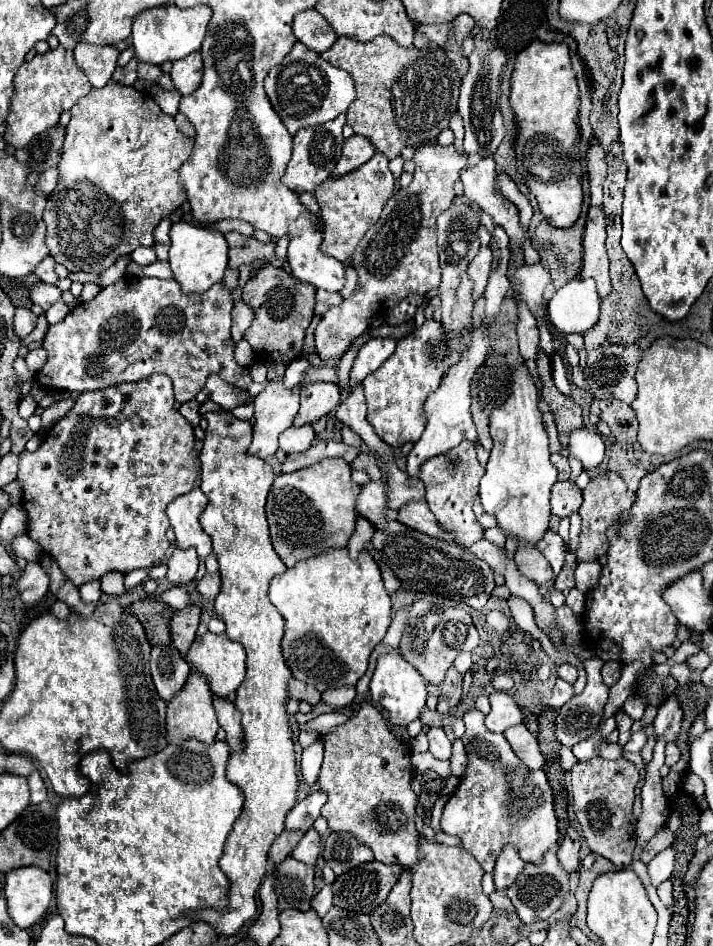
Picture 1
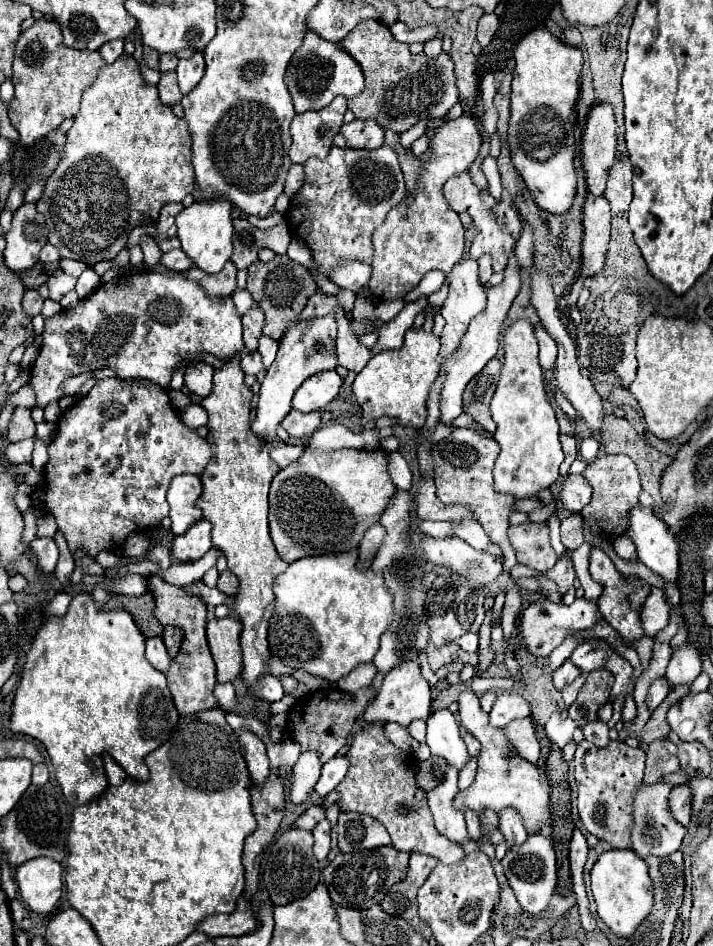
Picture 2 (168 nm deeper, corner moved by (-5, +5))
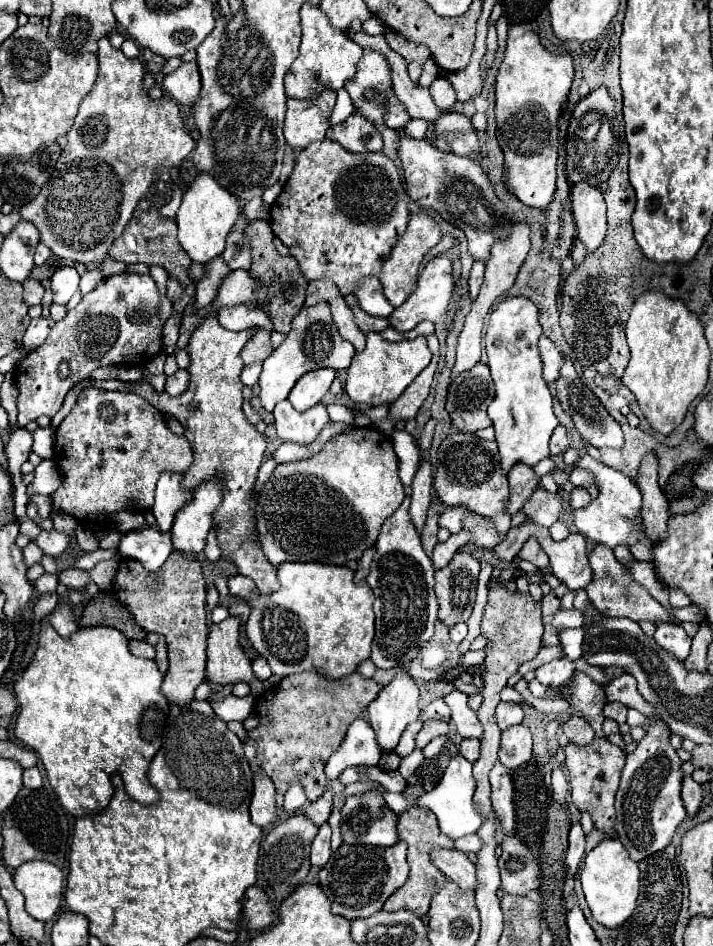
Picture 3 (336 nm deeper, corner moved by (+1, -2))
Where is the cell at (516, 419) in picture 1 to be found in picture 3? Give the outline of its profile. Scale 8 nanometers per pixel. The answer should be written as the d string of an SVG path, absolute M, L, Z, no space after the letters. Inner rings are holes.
M525 297L503 299L491 313L487 327L487 357L495 383L495 399L487 415L495 427L495 441L499 445L501 469L509 473L517 463L535 467L541 459L549 457L549 439L559 425L553 415L553 397L541 377L541 357L537 341L541 327L537 321L537 307Z

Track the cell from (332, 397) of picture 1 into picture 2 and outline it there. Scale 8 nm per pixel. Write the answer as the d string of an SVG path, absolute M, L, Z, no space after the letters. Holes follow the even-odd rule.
M335 370L319 372L307 378L293 396L293 408L299 412L323 410L339 392L343 380Z

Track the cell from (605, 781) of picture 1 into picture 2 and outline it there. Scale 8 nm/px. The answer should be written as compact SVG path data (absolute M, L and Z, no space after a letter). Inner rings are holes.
M589 740L577 744L577 752L573 758L575 780L577 780L577 802L579 816L585 824L587 832L595 834L599 840L609 842L613 848L629 848L631 846L631 806L633 794L643 778L645 768L645 752L637 746L631 748L623 740L611 740L607 748L597 748Z

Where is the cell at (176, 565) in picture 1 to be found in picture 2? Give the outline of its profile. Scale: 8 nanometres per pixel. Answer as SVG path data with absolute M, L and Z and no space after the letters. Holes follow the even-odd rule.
M201 518L183 536L173 540L173 558L179 562L193 562L199 560L211 546L211 524L207 518Z

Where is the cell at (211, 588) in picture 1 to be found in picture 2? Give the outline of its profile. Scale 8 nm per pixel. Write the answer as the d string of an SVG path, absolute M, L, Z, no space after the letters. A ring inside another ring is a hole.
M227 570L227 572L223 572L223 574L219 576L217 588L219 588L221 592L227 592L227 594L237 594L237 592L239 592L239 580L237 580L237 576L233 576L233 574Z

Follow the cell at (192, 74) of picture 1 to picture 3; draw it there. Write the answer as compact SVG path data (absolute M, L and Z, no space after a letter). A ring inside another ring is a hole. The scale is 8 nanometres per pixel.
M183 63L163 79L163 91L181 105L191 105L201 89L201 77L197 63Z

